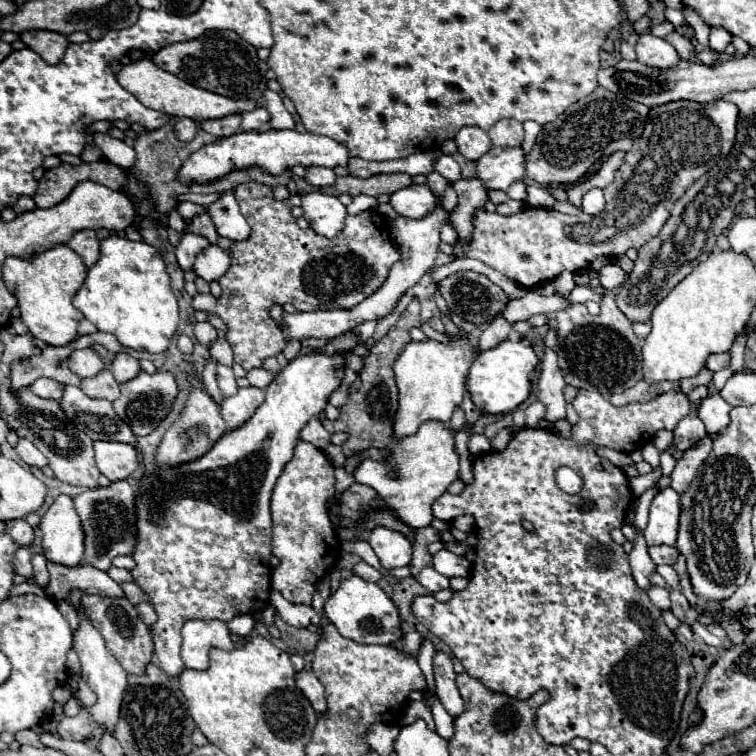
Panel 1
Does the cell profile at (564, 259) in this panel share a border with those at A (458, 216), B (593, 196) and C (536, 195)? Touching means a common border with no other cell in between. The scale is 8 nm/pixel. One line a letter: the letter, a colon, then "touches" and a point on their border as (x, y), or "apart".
A: touches (473, 227)
B: touches (601, 211)
C: touches (539, 207)

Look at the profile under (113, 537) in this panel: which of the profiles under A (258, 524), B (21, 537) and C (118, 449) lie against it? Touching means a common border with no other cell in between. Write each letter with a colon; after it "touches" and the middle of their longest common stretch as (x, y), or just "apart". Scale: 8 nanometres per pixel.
A: touches (136, 521)
B: apart
C: touches (121, 479)

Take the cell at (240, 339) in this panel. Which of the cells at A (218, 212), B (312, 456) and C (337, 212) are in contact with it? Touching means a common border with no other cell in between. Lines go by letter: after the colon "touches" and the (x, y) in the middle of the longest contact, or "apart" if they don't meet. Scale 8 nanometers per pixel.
A: touches (244, 219)
B: apart
C: touches (330, 237)

